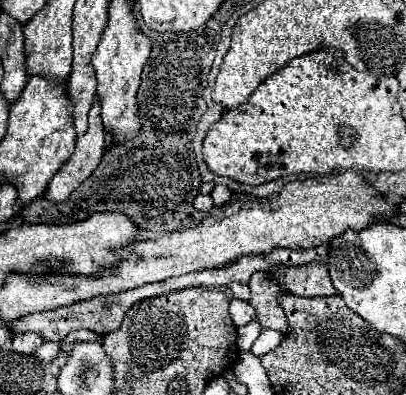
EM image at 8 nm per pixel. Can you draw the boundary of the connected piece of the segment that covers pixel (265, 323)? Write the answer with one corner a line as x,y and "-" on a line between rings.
255,272
249,280
251,288
251,308
255,310
263,328
273,328
283,334
291,334
287,316
279,306
279,296
287,294
269,272

